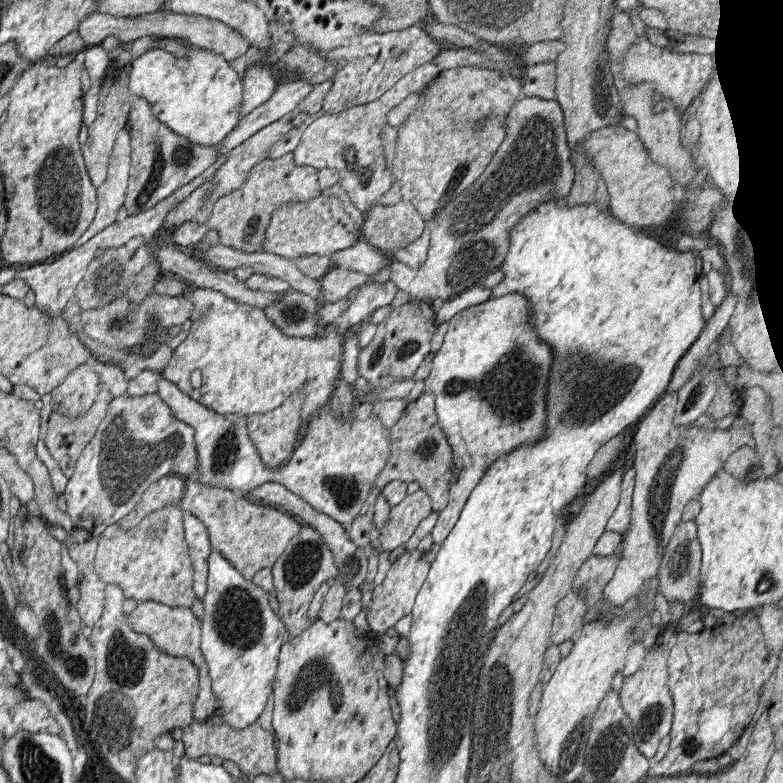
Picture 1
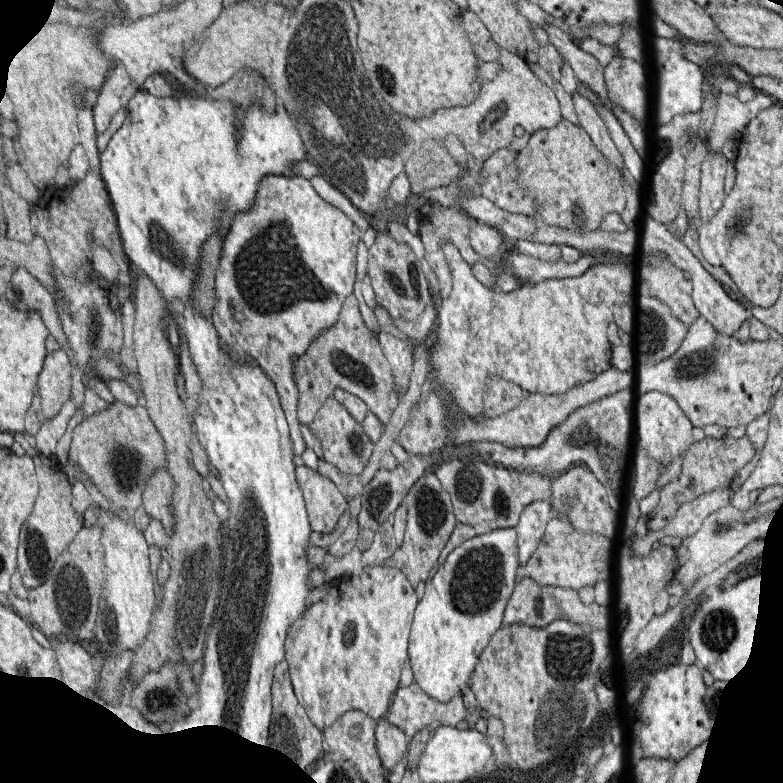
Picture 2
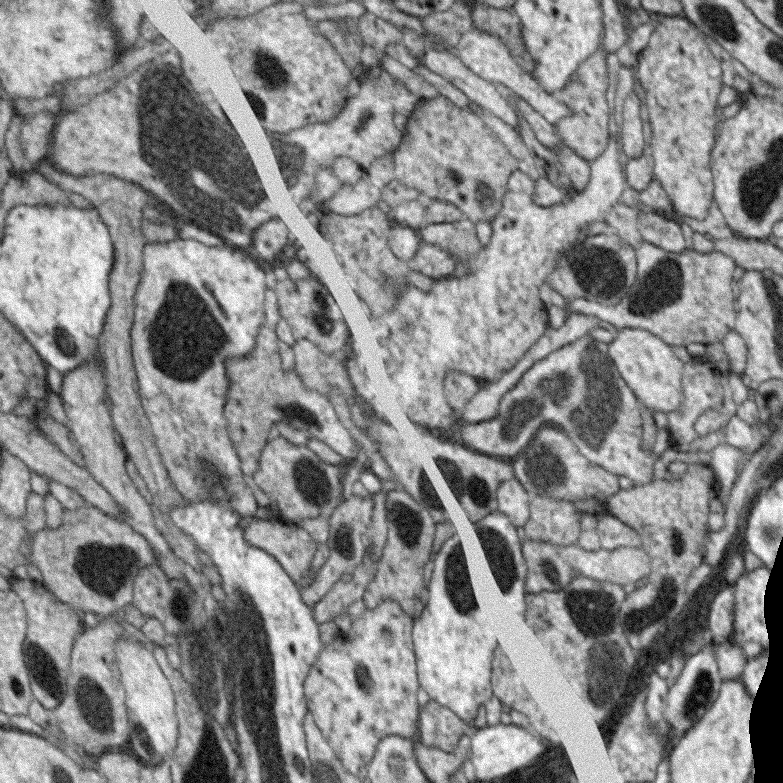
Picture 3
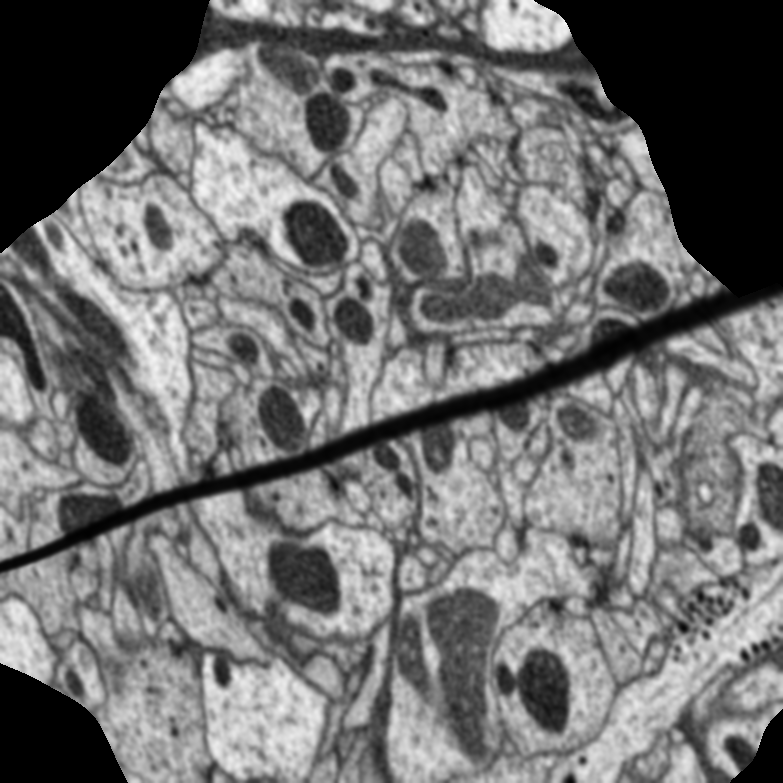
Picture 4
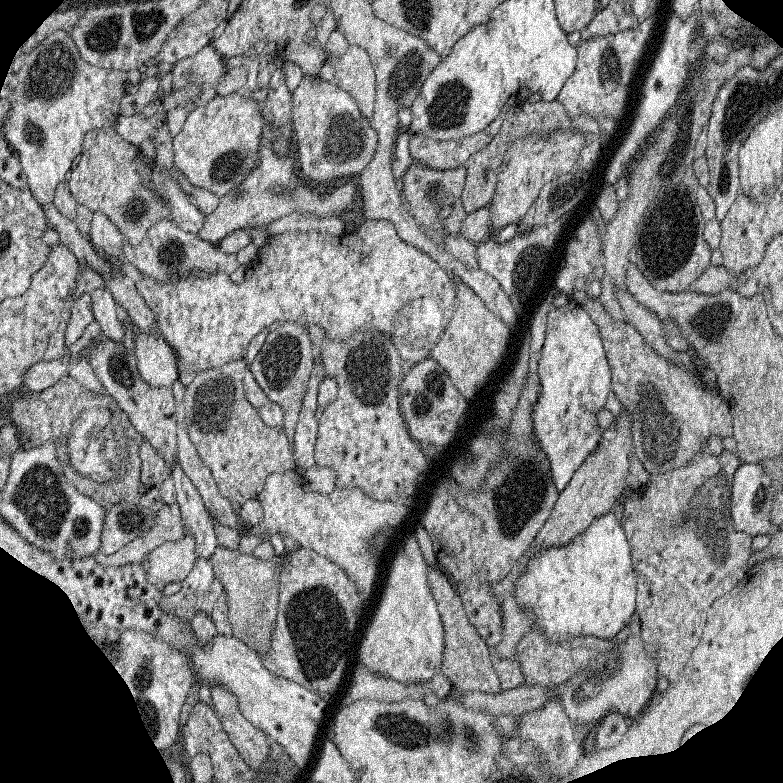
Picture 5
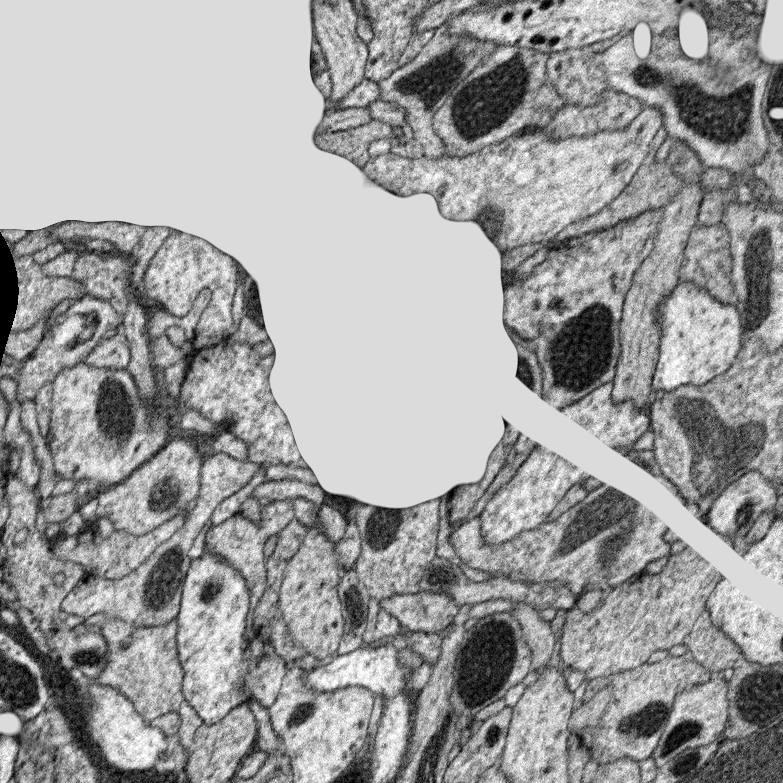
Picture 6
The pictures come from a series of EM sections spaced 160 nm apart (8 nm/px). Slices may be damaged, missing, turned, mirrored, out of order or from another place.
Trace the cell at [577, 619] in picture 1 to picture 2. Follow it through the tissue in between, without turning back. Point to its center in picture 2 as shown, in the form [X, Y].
[159, 495]

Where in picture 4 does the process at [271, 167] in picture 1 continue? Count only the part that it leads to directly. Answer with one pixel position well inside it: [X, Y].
[577, 485]

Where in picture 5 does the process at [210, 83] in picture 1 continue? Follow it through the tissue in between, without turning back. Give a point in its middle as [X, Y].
[53, 515]

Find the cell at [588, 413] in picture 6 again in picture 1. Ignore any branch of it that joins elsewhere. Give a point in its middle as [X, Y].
[488, 380]

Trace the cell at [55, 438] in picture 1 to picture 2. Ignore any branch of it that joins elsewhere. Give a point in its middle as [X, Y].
[648, 470]

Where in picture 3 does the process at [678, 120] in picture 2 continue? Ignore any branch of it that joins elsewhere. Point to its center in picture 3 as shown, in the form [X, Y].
[585, 132]

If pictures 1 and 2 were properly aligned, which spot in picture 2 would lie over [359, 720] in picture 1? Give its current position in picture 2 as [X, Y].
[314, 633]

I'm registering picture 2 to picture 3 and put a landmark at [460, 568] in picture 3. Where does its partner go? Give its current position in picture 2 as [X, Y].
[478, 578]

